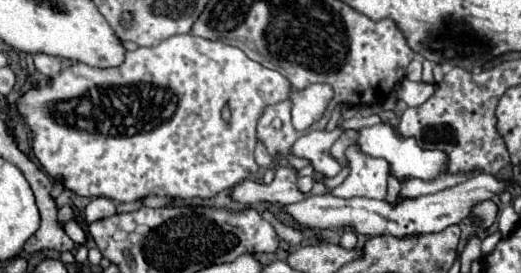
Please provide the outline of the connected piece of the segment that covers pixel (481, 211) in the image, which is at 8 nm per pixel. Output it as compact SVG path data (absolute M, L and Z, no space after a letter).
M483 201L483 203L479 203L479 205L471 211L471 215L479 217L479 219L481 219L481 223L483 223L483 227L489 227L489 225L495 221L497 205L495 205L493 201Z

